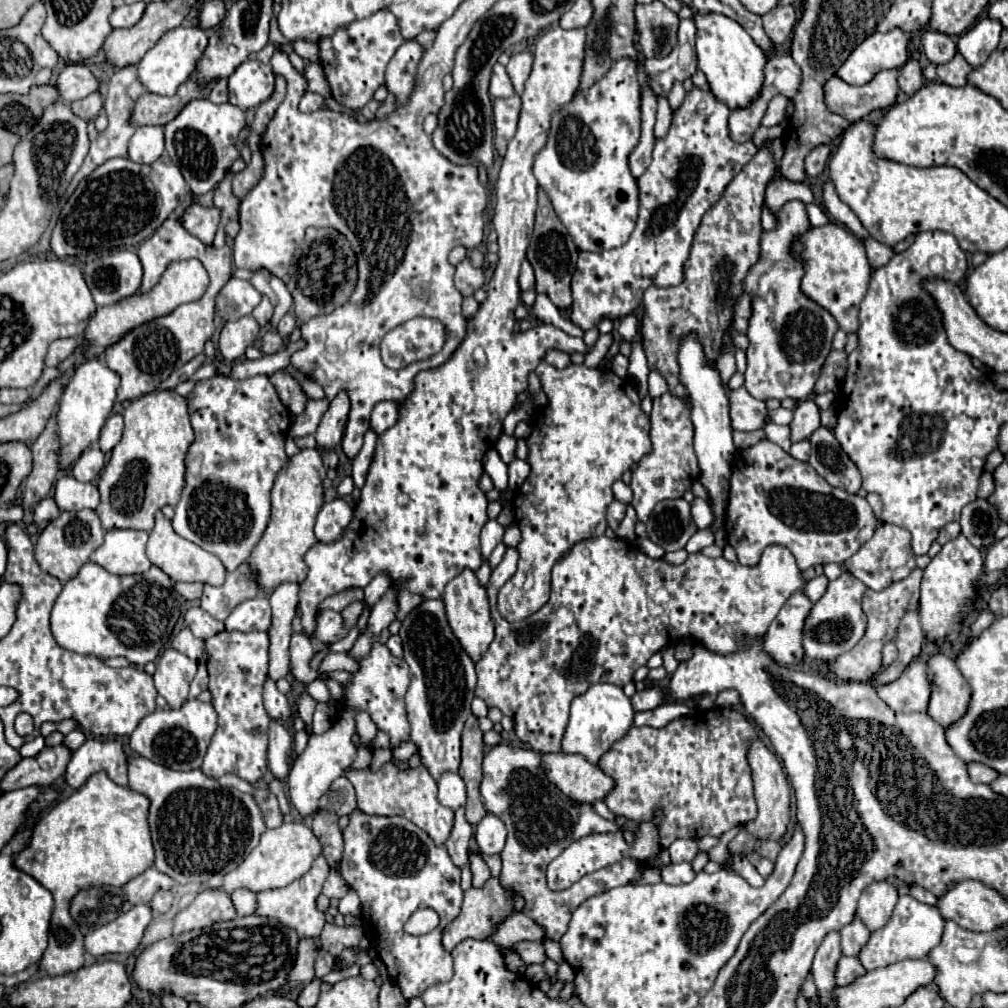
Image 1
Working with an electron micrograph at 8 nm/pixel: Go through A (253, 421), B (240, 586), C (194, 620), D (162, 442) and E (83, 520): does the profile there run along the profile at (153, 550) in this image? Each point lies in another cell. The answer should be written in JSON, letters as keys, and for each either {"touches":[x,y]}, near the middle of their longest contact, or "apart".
{"A":{"touches":[199,545]},"B":{"touches":[217,585]},"C":"apart","D":{"touches":[154,520]},"E":"apart"}

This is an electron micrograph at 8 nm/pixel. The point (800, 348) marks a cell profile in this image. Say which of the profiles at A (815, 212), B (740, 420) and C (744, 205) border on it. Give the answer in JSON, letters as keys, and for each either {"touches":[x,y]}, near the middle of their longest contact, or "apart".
{"A":{"touches":[808,216]},"B":{"touches":[752,395]},"C":{"touches":[753,263]}}

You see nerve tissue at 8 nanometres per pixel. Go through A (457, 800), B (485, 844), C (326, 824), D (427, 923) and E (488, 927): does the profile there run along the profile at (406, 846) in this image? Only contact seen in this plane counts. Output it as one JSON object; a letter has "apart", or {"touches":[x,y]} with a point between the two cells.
{"A":"apart","B":"apart","C":{"touches":[343,849]},"D":{"touches":[430,930]},"E":{"touches":[449,923]}}

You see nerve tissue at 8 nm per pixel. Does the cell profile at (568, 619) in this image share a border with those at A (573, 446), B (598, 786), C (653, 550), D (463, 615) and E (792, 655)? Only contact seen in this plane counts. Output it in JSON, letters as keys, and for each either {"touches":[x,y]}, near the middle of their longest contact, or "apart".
{"A":{"touches":[551,581]},"B":{"touches":[551,752]},"C":{"touches":[646,553]},"D":{"touches":[493,624]},"E":{"touches":[781,607]}}

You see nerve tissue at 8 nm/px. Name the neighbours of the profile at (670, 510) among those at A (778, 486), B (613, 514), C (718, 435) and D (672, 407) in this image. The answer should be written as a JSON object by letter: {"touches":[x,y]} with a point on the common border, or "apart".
{"A":"apart","B":"apart","C":{"touches":[690,538]},"D":{"touches":[661,501]}}

